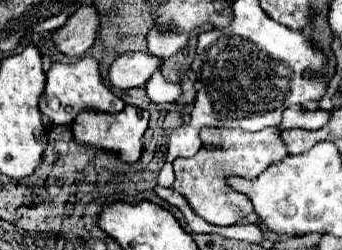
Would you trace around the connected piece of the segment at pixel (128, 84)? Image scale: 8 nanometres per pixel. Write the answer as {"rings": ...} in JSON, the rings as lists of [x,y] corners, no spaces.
{"rings":[[[126,52],[110,66],[110,82],[122,90],[144,86],[160,66],[162,60],[150,52]]]}

